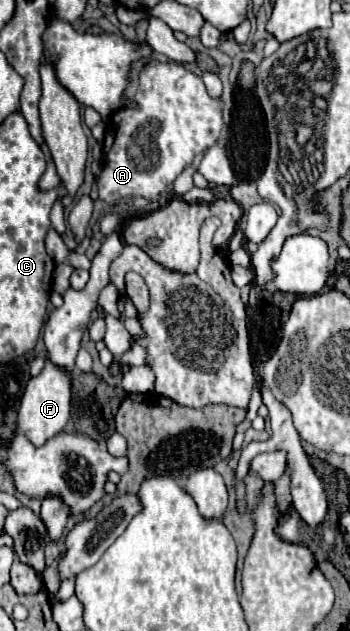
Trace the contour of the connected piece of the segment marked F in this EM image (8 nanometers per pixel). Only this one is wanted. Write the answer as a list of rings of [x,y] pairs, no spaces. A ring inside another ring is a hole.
[[[46,360],[44,370],[38,376],[32,376],[24,390],[20,410],[18,410],[18,428],[30,442],[36,442],[36,446],[42,446],[48,438],[52,438],[52,434],[58,434],[60,430],[64,430],[68,426],[70,398],[72,398],[70,372],[62,366],[56,366],[54,362]]]

